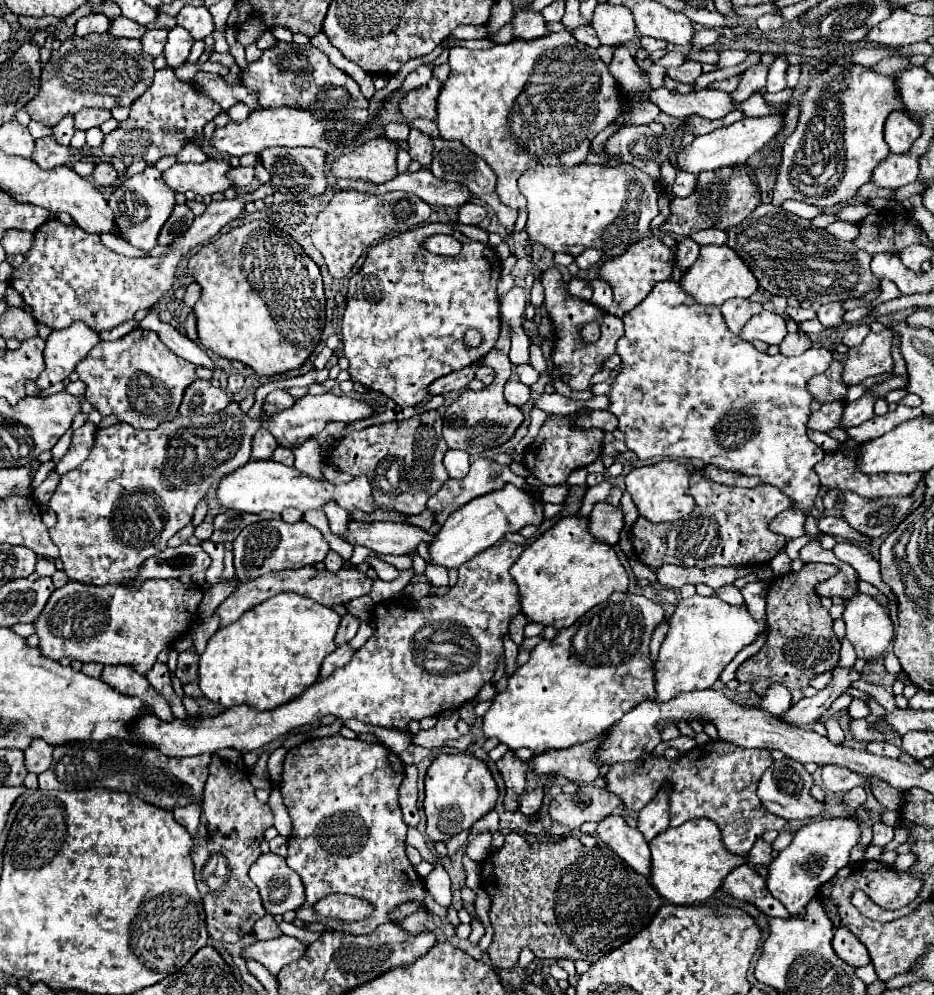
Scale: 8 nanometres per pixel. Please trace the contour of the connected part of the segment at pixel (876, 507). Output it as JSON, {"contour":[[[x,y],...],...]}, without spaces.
{"contour":[[[845,492],[841,496],[843,518],[857,532],[879,538],[885,532],[895,530],[907,516],[907,510],[913,504],[913,496],[897,496],[897,498],[863,498],[853,492]]]}

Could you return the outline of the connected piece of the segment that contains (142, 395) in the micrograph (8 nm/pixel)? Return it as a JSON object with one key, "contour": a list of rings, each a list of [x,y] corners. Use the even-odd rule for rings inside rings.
{"contour":[[[133,330],[115,342],[99,342],[75,368],[85,382],[85,398],[99,414],[115,416],[133,428],[153,430],[179,414],[185,388],[197,380],[195,366],[177,358],[151,330]]]}

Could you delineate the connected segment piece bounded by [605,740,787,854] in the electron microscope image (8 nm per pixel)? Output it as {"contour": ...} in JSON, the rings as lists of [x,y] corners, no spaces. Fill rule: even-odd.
{"contour":[[[709,740],[707,744],[695,746],[687,754],[681,754],[677,760],[643,754],[635,762],[613,764],[605,776],[605,782],[607,790],[623,800],[627,812],[639,812],[663,786],[669,786],[669,826],[681,826],[697,816],[709,818],[719,826],[723,842],[731,852],[747,854],[763,832],[783,830],[787,824],[785,818],[769,814],[757,798],[757,784],[771,764],[773,758],[769,750],[741,748],[731,742]]]}

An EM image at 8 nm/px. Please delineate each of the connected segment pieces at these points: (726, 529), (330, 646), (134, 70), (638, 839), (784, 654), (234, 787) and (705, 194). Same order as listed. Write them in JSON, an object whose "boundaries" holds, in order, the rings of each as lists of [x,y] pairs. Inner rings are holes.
{"boundaries":[[[[699,472],[691,474],[689,494],[695,498],[695,510],[677,524],[653,524],[647,518],[637,518],[631,528],[633,548],[637,558],[657,570],[663,564],[685,568],[709,566],[753,566],[765,564],[777,556],[787,544],[787,538],[769,530],[769,522],[783,510],[793,506],[793,500],[781,494],[775,486],[737,488],[717,484]]],[[[293,592],[275,594],[273,598],[253,606],[237,622],[229,624],[229,628],[225,626],[211,636],[211,640],[207,642],[207,650],[199,660],[199,686],[211,702],[225,708],[249,704],[257,706],[257,710],[267,710],[277,708],[279,704],[287,704],[317,682],[325,656],[335,650],[335,634],[339,622],[339,614],[335,614],[327,606],[317,604],[311,598]]],[[[109,32],[71,36],[43,68],[41,90],[27,110],[35,122],[53,128],[61,118],[73,116],[83,108],[113,110],[115,106],[131,106],[153,84],[153,74],[153,56],[143,52],[139,40],[109,38]]],[[[611,814],[597,824],[597,836],[609,844],[617,856],[621,856],[635,872],[645,878],[651,876],[651,852],[643,834],[637,828],[625,824],[621,816]]],[[[805,564],[799,572],[789,572],[773,580],[767,592],[767,618],[769,632],[765,646],[753,658],[745,660],[737,668],[737,680],[749,682],[751,690],[757,696],[765,696],[769,684],[783,684],[791,692],[793,704],[803,696],[803,688],[811,684],[817,674],[829,672],[839,662],[841,642],[833,632],[833,618],[829,612],[819,606],[815,586],[837,574],[837,568],[831,564]]],[[[219,750],[217,754],[213,754],[211,766],[209,766],[209,778],[203,792],[201,822],[199,822],[197,834],[193,836],[193,850],[191,850],[191,858],[195,864],[195,882],[205,906],[207,932],[213,940],[219,940],[219,942],[237,942],[245,934],[251,934],[253,924],[267,914],[261,904],[257,886],[251,882],[247,872],[249,872],[249,866],[261,854],[259,844],[263,840],[263,832],[269,826],[273,826],[273,814],[265,802],[259,802],[255,798],[255,788],[247,780],[247,770],[243,766],[241,756],[243,754],[237,754],[237,750]]],[[[725,166],[713,172],[701,172],[691,196],[671,200],[671,214],[659,230],[675,236],[691,236],[693,232],[705,228],[727,230],[729,226],[743,222],[757,208],[757,204],[761,204],[761,194],[745,166]]]]}

